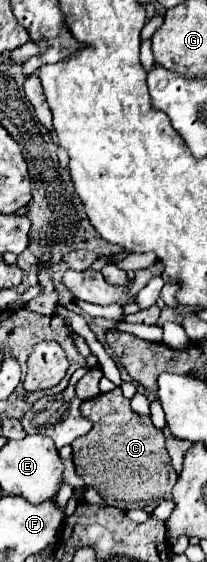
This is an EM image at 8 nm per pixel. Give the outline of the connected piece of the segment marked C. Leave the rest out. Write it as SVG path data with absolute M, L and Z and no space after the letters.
M120 388L86 400L82 404L82 414L94 422L94 428L90 434L72 442L76 472L84 478L86 486L100 492L108 506L120 510L144 508L152 512L160 500L170 496L178 480L164 446L164 434L154 428L150 416L132 412L130 400L122 396Z

